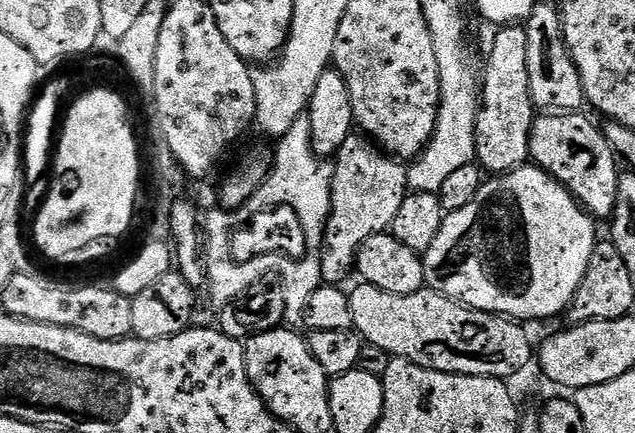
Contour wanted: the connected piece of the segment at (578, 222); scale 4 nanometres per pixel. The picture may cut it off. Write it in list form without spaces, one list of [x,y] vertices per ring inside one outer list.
[[[527,164],[518,166],[514,170],[508,170],[505,174],[487,177],[483,181],[480,192],[476,192],[476,200],[472,200],[472,204],[464,204],[464,208],[449,211],[445,215],[442,227],[432,241],[432,246],[424,253],[426,286],[473,310],[501,314],[507,318],[521,320],[523,323],[530,322],[533,318],[554,318],[561,310],[562,313],[569,311],[570,304],[588,272],[594,248],[600,241],[600,235],[594,225],[596,225],[595,219],[583,210],[582,203],[570,193],[570,187],[562,185],[557,178],[553,178],[547,170],[543,170],[540,166]]]

